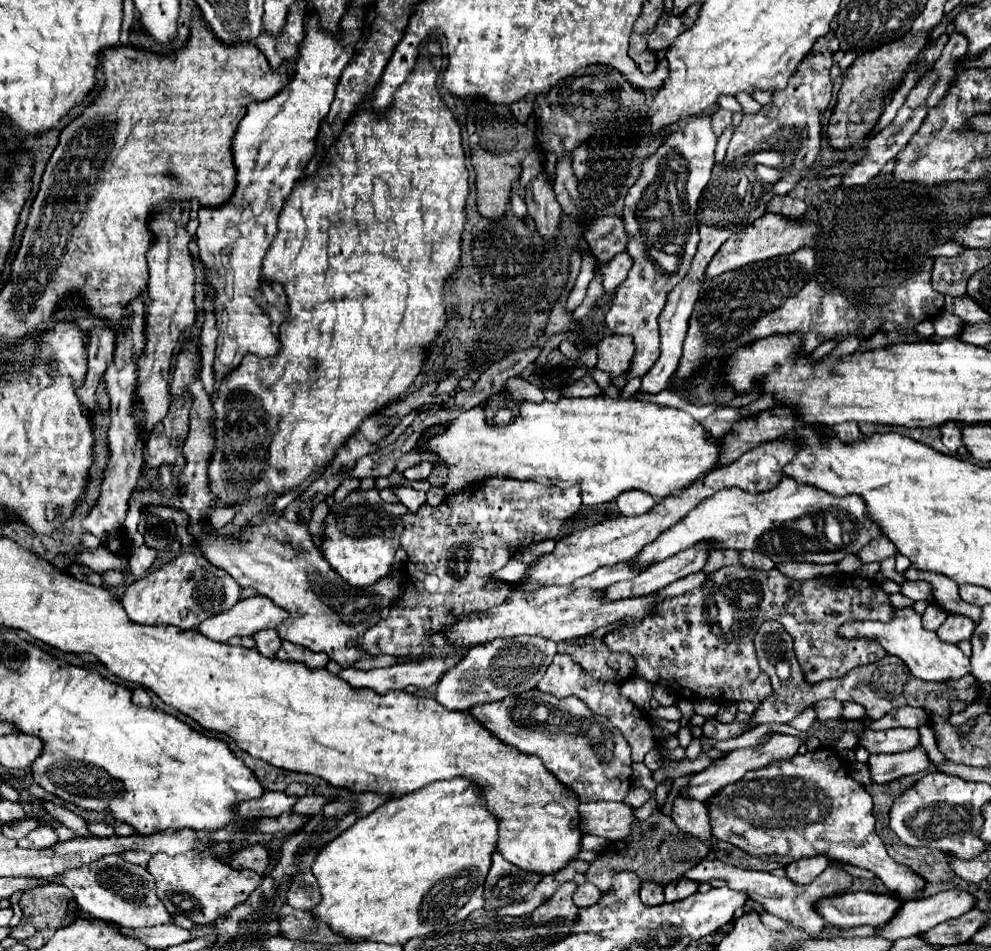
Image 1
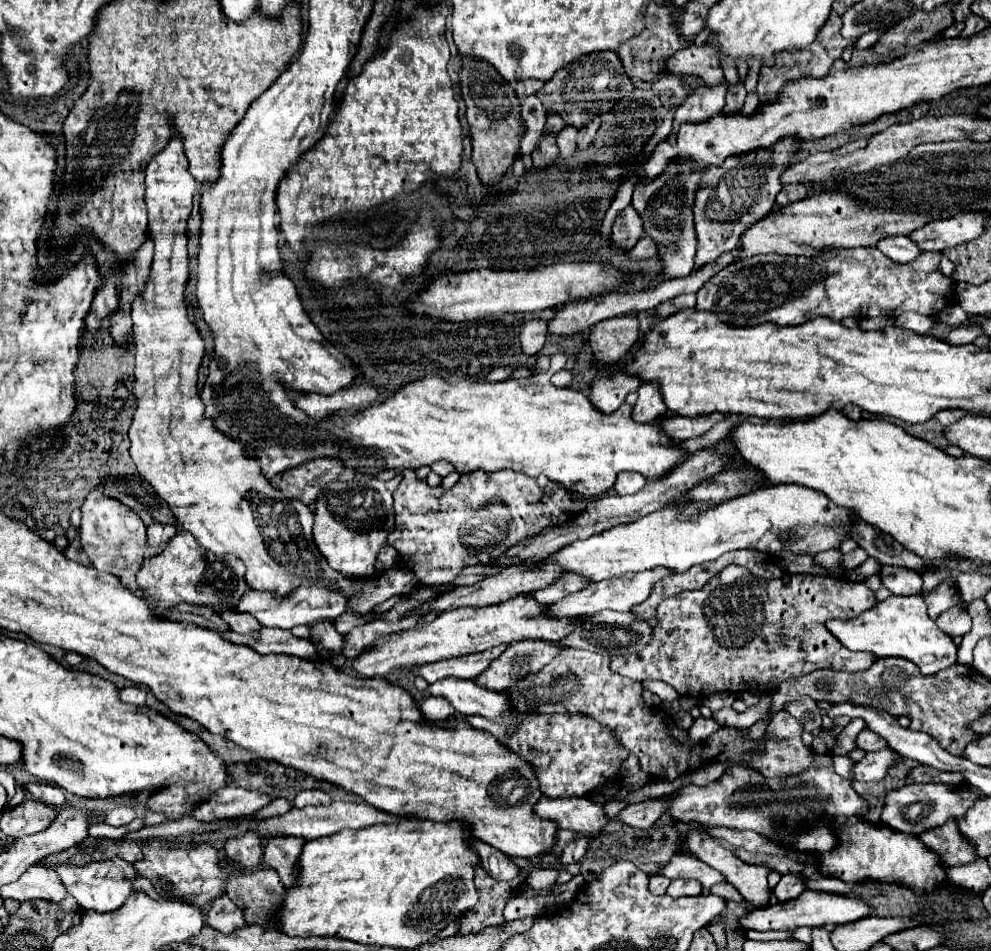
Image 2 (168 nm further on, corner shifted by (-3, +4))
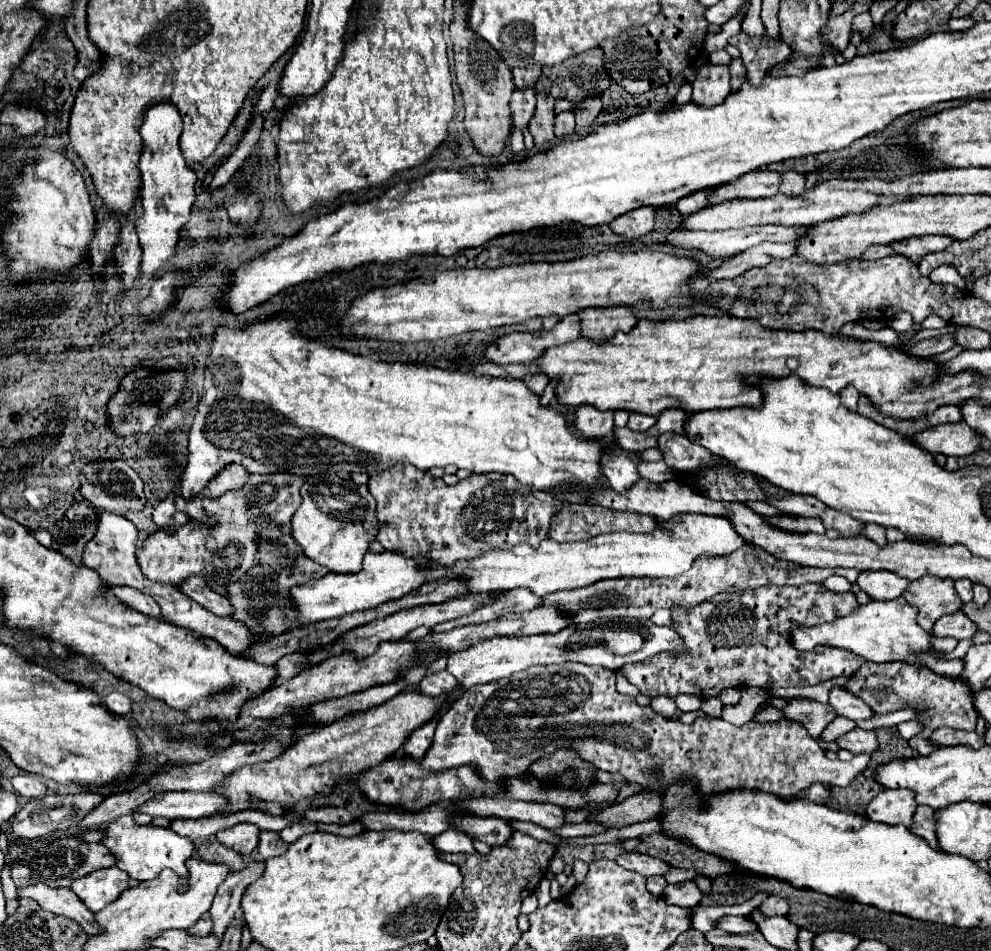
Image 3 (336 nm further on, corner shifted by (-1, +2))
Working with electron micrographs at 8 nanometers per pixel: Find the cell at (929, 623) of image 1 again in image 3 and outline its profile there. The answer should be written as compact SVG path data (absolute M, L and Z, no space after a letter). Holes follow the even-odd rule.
M925 575L917 581L911 581L903 591L905 601L917 607L917 623L931 631L935 621L943 615L951 615L961 607L961 599L953 587L951 579L933 579L933 575Z

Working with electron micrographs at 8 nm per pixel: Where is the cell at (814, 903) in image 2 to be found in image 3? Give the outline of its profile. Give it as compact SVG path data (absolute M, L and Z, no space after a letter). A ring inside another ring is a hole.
M725 917L717 921L717 927L727 933L751 933L757 931L757 927L751 923L749 917Z

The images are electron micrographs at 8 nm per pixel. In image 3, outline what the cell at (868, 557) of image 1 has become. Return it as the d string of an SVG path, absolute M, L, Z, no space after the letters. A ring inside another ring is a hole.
M743 545L741 549L729 553L729 555L701 555L701 559L695 559L693 567L685 573L679 575L677 579L603 579L597 581L595 585L589 587L581 587L577 591L555 591L553 595L545 595L541 597L541 605L543 607L557 607L561 613L571 617L573 625L587 625L593 623L597 619L625 619L625 617L635 617L635 619L651 619L653 613L657 609L671 609L675 605L681 607L693 607L697 603L703 603L705 599L711 599L717 593L723 591L745 591L745 589L757 589L763 585L805 585L805 583L823 583L829 575L841 575L845 577L849 583L857 581L859 571L857 569L817 569L817 567L805 567L805 565L797 565L797 563L789 563L789 561L781 561L773 555L769 555L765 549L761 547L753 547L753 545Z

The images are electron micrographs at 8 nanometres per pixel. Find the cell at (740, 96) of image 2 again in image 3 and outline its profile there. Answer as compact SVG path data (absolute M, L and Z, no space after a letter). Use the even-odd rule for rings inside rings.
M741 57L733 59L729 69L731 69L731 89L737 91L741 87L741 83L745 81L745 65L741 63Z

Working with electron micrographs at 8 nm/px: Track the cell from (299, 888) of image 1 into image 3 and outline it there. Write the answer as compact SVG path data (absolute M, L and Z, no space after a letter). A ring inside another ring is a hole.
M261 831L259 835L259 843L257 843L257 851L261 855L261 859L269 859L275 855L283 855L287 851L287 843L281 841L277 831Z

